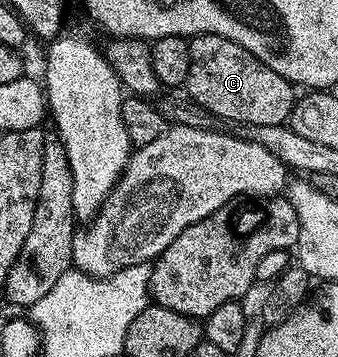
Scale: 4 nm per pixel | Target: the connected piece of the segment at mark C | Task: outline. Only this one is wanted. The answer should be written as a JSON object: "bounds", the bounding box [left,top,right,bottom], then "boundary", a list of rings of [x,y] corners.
{"bounds":[184,34,296,126],"boundary":[[[216,34],[195,36],[190,40],[190,65],[184,92],[201,108],[206,108],[216,118],[222,116],[229,122],[276,126],[290,119],[296,99],[296,88],[280,78],[276,70],[268,70],[244,46]]]}

